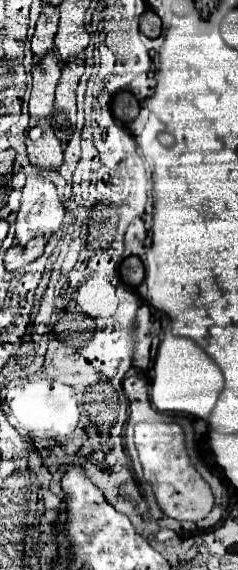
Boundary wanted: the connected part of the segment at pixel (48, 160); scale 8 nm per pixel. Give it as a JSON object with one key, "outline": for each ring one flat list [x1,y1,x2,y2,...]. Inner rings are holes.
{"outline":[[49,120,35,122,37,126,27,132,27,156,29,162,39,170,59,170,63,164,63,148,55,138]]}

